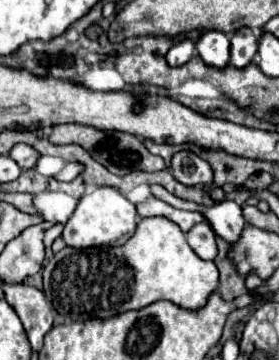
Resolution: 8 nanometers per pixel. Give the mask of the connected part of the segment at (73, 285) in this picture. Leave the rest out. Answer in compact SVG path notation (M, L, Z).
M165 217L141 219L135 235L121 247L91 247L75 249L63 247L43 269L43 293L53 303L55 311L67 321L87 321L87 319L111 319L121 311L139 311L149 303L161 299L175 303L181 309L199 311L219 289L219 271L213 261L199 259L193 249L187 245L183 231Z

